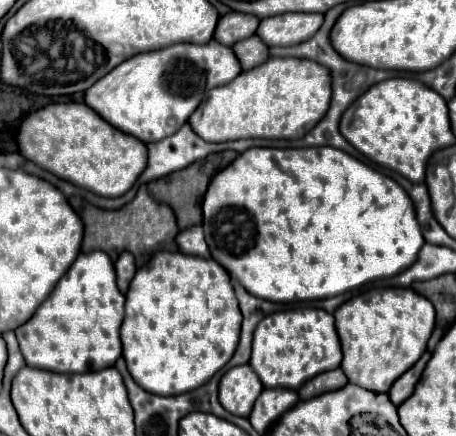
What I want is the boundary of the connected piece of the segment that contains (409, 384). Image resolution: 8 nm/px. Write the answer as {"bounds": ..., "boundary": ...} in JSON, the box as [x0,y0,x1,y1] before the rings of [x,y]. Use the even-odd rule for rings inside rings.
{"bounds":[388,353,430,407],"boundary":[[[424,353],[424,355],[420,357],[420,361],[418,361],[414,367],[410,367],[410,369],[392,385],[392,389],[388,391],[388,397],[390,397],[390,401],[394,401],[396,407],[398,407],[400,403],[404,403],[404,401],[412,395],[412,391],[414,391],[418,379],[420,379],[420,375],[422,375],[424,365],[428,363],[428,359],[430,359],[430,353]]]}

